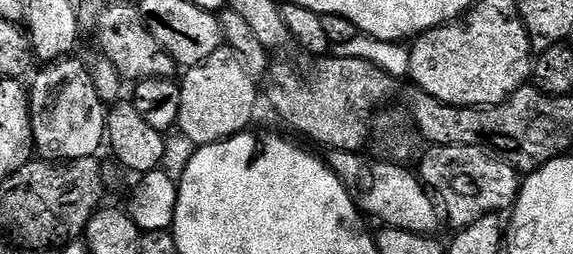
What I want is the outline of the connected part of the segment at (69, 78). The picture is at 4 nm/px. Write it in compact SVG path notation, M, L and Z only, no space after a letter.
M69 55L59 61L43 66L44 69L36 78L30 81L30 112L32 115L31 140L41 158L48 163L84 163L87 157L92 157L100 148L106 145L106 130L108 128L109 110L104 109L104 101L100 98L100 89L92 78L92 73L79 61L79 56Z

